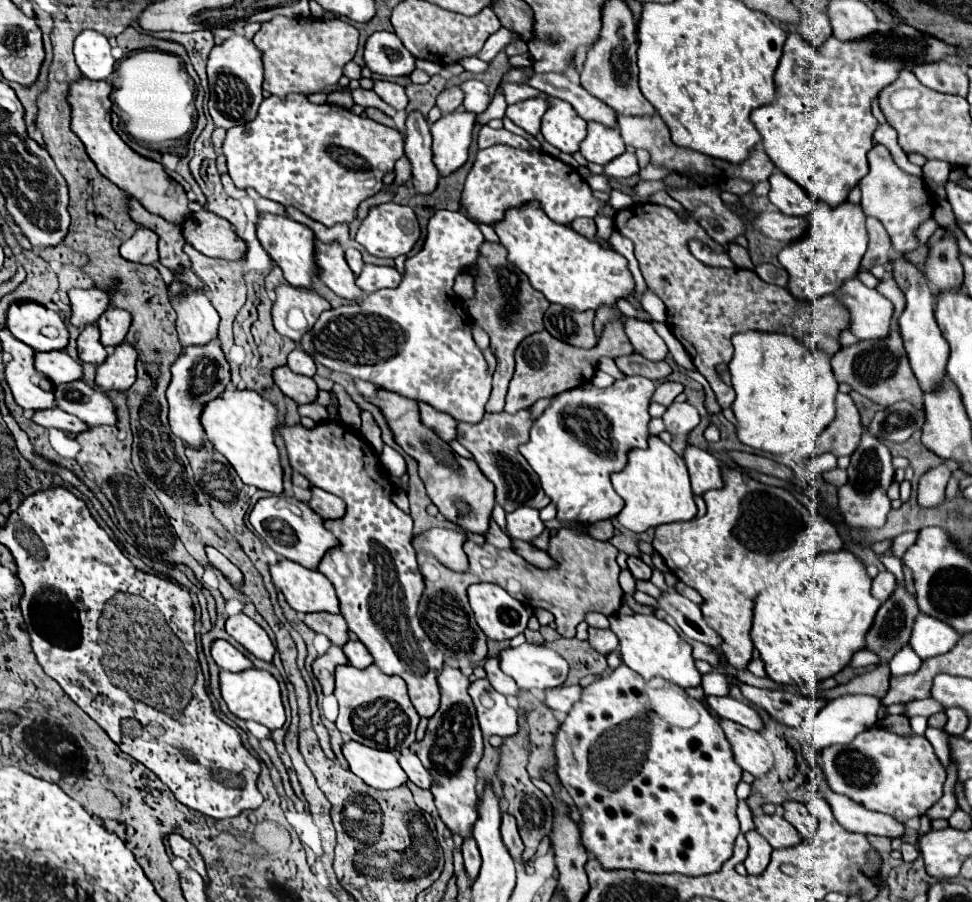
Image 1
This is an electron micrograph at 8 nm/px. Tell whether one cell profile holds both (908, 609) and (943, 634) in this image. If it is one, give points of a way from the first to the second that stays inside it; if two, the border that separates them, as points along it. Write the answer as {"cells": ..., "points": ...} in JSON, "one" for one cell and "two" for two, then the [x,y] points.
{"cells":"two","points":[[909,643],[916,616],[918,616],[918,614],[921,611]]}

